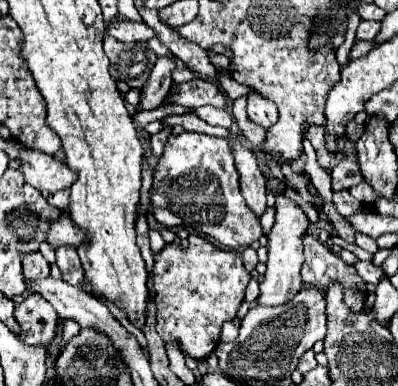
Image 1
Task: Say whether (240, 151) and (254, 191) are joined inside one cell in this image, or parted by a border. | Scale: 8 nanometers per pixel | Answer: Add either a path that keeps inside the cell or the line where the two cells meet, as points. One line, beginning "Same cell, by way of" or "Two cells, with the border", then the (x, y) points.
Same cell, by way of (247, 171)

